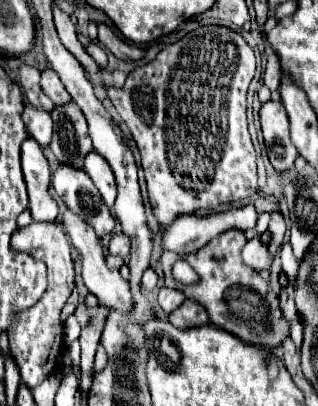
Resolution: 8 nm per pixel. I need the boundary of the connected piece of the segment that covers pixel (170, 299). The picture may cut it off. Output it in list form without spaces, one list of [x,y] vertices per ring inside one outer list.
[[[161,287],[161,291],[159,291],[159,305],[161,305],[161,309],[165,313],[175,311],[183,301],[185,301],[183,293],[179,293],[175,289],[169,289],[169,287]]]

